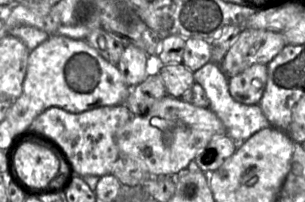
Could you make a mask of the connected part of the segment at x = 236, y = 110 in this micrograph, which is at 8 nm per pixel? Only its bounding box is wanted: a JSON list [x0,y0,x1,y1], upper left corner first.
[193,61,270,143]

